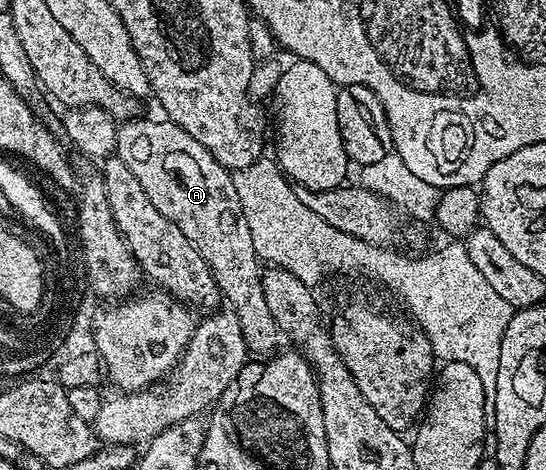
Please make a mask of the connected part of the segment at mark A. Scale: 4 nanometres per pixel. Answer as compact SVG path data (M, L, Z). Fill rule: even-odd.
M144 118L129 119L117 126L115 158L120 159L122 165L126 165L130 173L134 173L134 177L138 177L142 189L146 189L146 197L154 201L154 209L158 209L162 217L170 217L170 221L174 221L174 225L182 229L182 237L186 237L186 241L190 241L190 245L194 245L194 249L202 253L206 265L216 279L216 287L221 293L223 302L238 317L242 327L242 337L245 338L249 352L256 357L271 356L281 346L279 343L280 339L282 340L282 333L270 313L270 308L266 306L266 293L262 293L262 260L256 255L250 228L246 217L243 216L238 194L235 193L233 172L216 163L209 151L198 145L198 141L194 141L194 137L186 133L186 129L163 118L160 118L161 120Z

